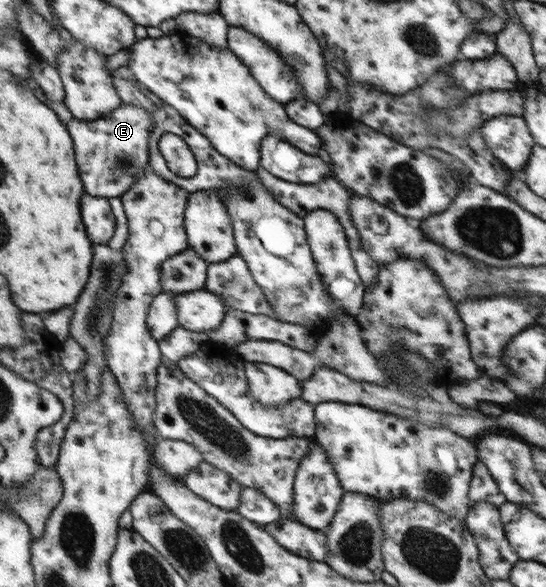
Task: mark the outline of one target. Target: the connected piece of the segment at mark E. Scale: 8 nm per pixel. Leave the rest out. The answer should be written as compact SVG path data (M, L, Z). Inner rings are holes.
M123 102L121 107L101 119L82 121L74 117L67 125L76 141L83 186L91 196L121 198L136 178L150 169L148 140L154 124L144 108Z

